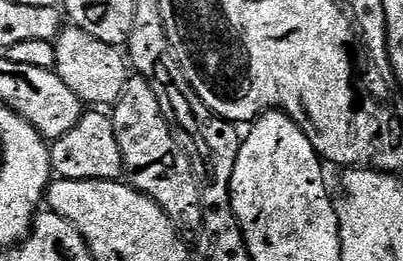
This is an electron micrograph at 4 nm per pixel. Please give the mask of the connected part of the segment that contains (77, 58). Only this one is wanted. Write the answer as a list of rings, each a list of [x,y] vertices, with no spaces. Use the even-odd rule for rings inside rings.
[[[73,26],[63,27],[53,45],[58,77],[66,83],[68,90],[82,99],[83,105],[112,106],[118,101],[128,79],[128,60],[115,45],[100,42],[100,38],[92,38],[92,34]]]

